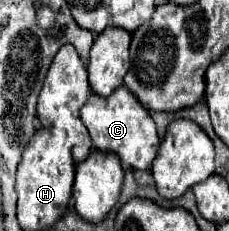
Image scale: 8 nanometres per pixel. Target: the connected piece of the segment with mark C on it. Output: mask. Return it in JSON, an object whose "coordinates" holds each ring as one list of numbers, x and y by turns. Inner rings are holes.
{"coordinates":[[125,85,115,89,109,97,99,97,93,93,81,109,81,119,97,151,117,155,125,169,133,169,133,171,151,169,159,153,159,135,149,111,143,105,139,105,135,95,131,95,131,91]]}

